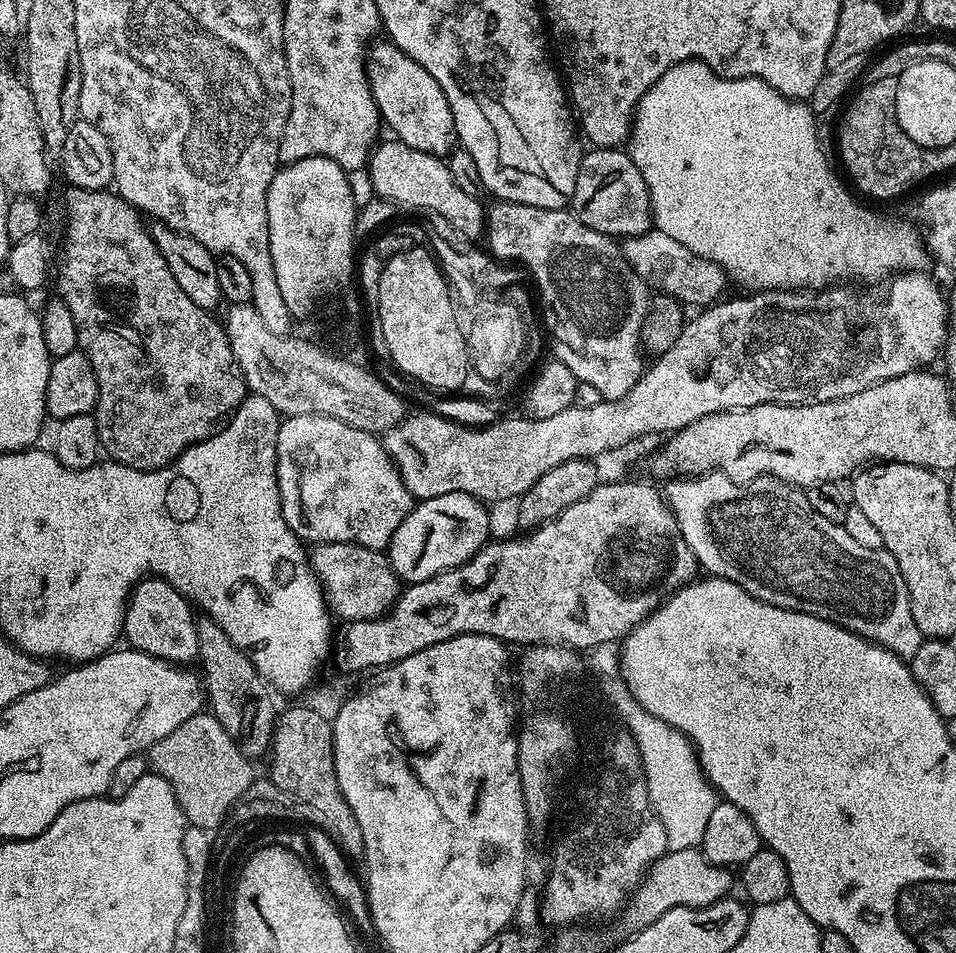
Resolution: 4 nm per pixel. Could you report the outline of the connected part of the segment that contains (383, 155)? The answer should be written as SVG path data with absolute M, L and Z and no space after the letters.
M388 138L388 141L377 143L373 147L372 155L368 158L366 169L373 180L373 190L375 195L381 200L391 200L393 204L404 208L417 208L420 212L433 212L436 216L441 216L454 231L466 239L468 242L476 242L476 239L483 237L486 232L486 208L481 197L466 194L452 179L447 163L441 157L431 156L422 150L414 150L406 146L402 141L395 138Z

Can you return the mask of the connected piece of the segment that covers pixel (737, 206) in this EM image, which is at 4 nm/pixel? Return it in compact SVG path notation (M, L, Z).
M683 60L683 61L682 61L682 62L678 62L678 63L677 63L677 64L675 64L675 65L674 65L674 66L670 66L670 70L666 70L666 74L662 74L662 78L658 78L658 82L654 82L654 86L650 86L650 90L646 90L646 94L642 94L642 98L641 98L641 99L640 99L640 101L638 101L638 103L637 103L637 104L636 104L636 111L635 111L635 113L634 113L634 123L633 123L633 125L632 125L632 131L631 131L631 133L630 133L630 135L629 135L629 137L628 137L628 139L627 139L627 141L626 141L626 151L627 151L627 153L628 153L628 157L629 157L629 158L630 158L630 159L631 159L631 160L632 160L632 161L633 161L633 162L634 162L634 166L638 166L638 170L639 170L639 171L640 171L640 173L641 173L641 174L642 174L642 178L643 178L643 179L644 179L644 181L645 181L645 182L646 182L646 186L647 186L647 187L648 187L648 193L649 193L649 194L650 194L650 202L651 202L651 203L652 203L652 223L653 223L653 225L655 225L655 227L658 227L658 228L661 228L661 229L662 229L662 231L664 231L664 232L665 232L665 233L666 233L666 234L670 234L670 238L675 238L675 240L677 240L677 242L682 242L682 246L686 246L686 250L690 250L690 251L691 251L691 252L693 252L693 253L694 253L694 254L698 254L698 255L699 255L699 256L701 256L701 257L702 257L702 258L706 258L706 259L707 259L707 260L709 260L709 261L710 261L710 262L714 262L714 263L715 263L715 264L717 264L717 265L718 265L718 266L722 266L722 267L723 267L723 268L724 268L724 271L725 271L725 273L726 273L726 275L727 275L727 277L728 277L728 279L729 279L729 281L731 281L731 283L732 283L732 284L733 284L733 285L735 285L735 284L737 284L737 286L738 286L738 287L740 287L740 290L751 290L751 291L752 291L752 292L779 292L779 291L781 291L781 290L819 290L819 289L821 289L821 288L827 288L827 287L829 287L829 286L836 286L836 285L839 285L839 284L840 284L840 283L841 283L841 282L860 282L860 281L856 281L856 280L868 280L868 281L864 281L864 282L884 282L884 281L887 281L887 280L888 280L888 279L889 279L889 278L891 278L891 277L893 277L893 276L895 276L895 275L897 275L897 274L899 274L899 273L902 273L902 272L918 272L918 271L921 271L921 269L923 269L923 268L924 268L924 267L925 267L925 266L924 266L924 265L923 265L923 264L924 264L924 263L926 263L926 262L927 262L927 263L929 263L929 260L930 260L930 253L929 253L929 251L928 251L928 249L927 249L927 248L925 248L925 247L924 247L924 241L923 241L923 239L922 239L922 236L921 236L921 233L920 233L920 232L919 232L919 231L917 231L917 229L916 229L916 228L915 228L915 227L913 227L913 228L914 228L914 229L912 229L912 228L911 228L911 226L910 226L910 225L908 225L908 224L896 224L896 225L894 225L894 226L893 226L893 228L891 228L891 226L890 226L890 225L888 225L888 224L887 224L887 222L886 222L886 221L884 221L884 220L883 220L883 218L882 218L882 217L880 217L880 216L879 216L879 214L878 214L878 213L876 213L876 212L871 212L871 210L870 210L870 209L868 209L868 208L863 208L863 206L862 206L862 205L860 205L860 204L859 204L859 202L858 202L858 201L856 201L856 200L855 200L855 198L854 198L854 197L852 197L852 196L851 196L851 194L850 194L850 193L848 193L848 192L847 192L847 190L846 190L846 189L844 189L844 184L843 184L843 182L842 182L842 181L840 181L840 180L839 180L839 178L838 178L838 177L836 177L836 176L835 176L835 174L834 174L834 173L832 173L832 168L831 168L831 166L830 166L830 165L828 165L828 160L827 160L827 158L826 158L826 157L824 157L824 152L823 152L823 150L822 150L822 149L820 149L820 146L822 146L822 140L821 140L821 139L820 139L820 138L819 138L819 137L817 137L817 136L816 136L816 112L815 112L815 111L813 111L813 109L811 109L811 110L810 110L810 109L808 109L808 108L807 108L807 107L808 107L808 106L809 106L809 105L808 105L808 104L807 104L807 103L805 103L805 101L802 101L802 100L788 100L788 99L787 99L787 98L786 98L786 97L784 97L784 96L783 96L783 95L782 95L782 94L778 94L778 90L774 90L774 86L770 86L770 85L769 85L769 84L767 84L767 83L766 83L766 82L762 82L762 81L761 81L761 80L759 80L759 79L758 79L758 78L754 78L754 77L753 77L753 76L747 76L747 77L746 77L746 78L726 78L726 77L725 77L725 76L720 76L720 75L718 75L718 74L717 74L717 73L716 73L716 72L715 72L715 71L714 71L714 70L710 70L710 66L706 66L706 65L705 65L705 64L703 64L703 63L702 63L702 62L701 62L701 61L700 61L700 60Z

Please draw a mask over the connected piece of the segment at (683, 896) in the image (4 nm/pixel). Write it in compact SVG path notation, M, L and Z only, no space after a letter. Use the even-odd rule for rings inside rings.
M687 848L686 850L667 851L664 853L658 863L653 864L648 875L631 893L628 908L628 920L633 925L633 929L639 930L645 928L650 922L654 922L658 918L662 918L662 914L666 914L666 910L674 910L675 908L705 908L714 902L725 899L729 895L733 884L734 876L727 868L717 868L715 864L711 864L705 858L703 852L699 848Z

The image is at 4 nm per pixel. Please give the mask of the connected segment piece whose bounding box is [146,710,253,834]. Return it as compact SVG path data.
M202 710L194 718L186 718L178 730L170 730L166 738L154 742L146 755L151 771L170 782L170 790L174 790L174 798L178 798L178 804L182 806L185 821L193 828L215 833L227 818L228 812L249 795L253 761L234 742L234 738L226 734L222 722L218 722L218 718L207 711Z

